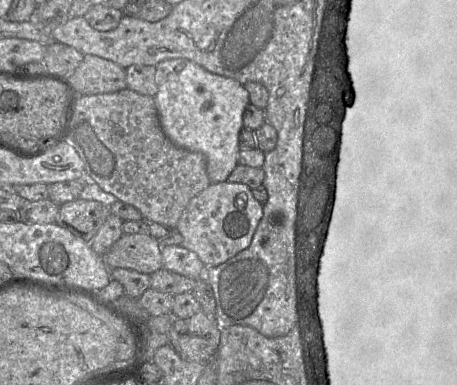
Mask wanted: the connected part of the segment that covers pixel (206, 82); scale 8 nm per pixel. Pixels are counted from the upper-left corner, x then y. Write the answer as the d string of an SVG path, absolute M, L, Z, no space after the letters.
M184 58L163 60L155 68L157 93L154 100L164 134L175 145L189 151L200 152L205 156L207 175L211 183L227 181L230 173L238 165L240 151L238 138L243 129L243 113L250 103L248 91L238 81L211 73Z

